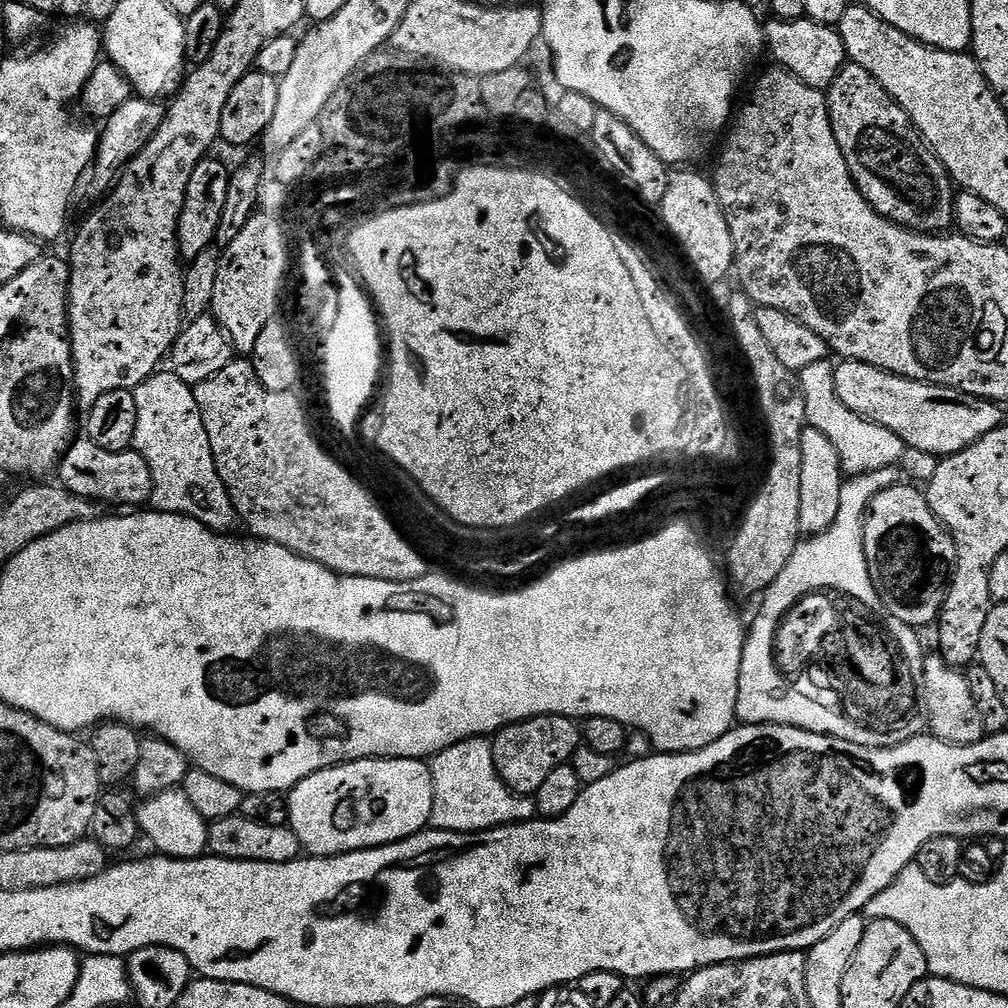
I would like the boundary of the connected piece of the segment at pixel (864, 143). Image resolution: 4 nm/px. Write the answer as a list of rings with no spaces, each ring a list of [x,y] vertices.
[[[851,62],[845,65],[838,78],[826,89],[826,95],[834,138],[838,138],[838,146],[846,158],[852,180],[866,202],[870,202],[872,209],[887,220],[893,220],[895,224],[901,224],[903,228],[910,228],[913,232],[947,233],[954,224],[958,192],[952,177],[944,169],[944,164],[932,153],[920,131],[913,126],[906,110],[898,106],[892,95],[865,68]]]

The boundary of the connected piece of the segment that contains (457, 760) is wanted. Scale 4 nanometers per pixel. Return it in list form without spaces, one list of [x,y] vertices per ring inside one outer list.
[[[491,739],[460,740],[437,756],[431,757],[430,767],[434,782],[434,810],[430,821],[433,829],[441,832],[488,832],[491,828],[501,828],[507,824],[523,824],[525,820],[533,819],[537,815],[535,799],[510,791],[498,774]]]

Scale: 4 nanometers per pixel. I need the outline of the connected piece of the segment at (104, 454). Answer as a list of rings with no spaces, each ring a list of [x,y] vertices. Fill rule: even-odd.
[[[87,438],[80,439],[72,443],[68,448],[68,453],[60,459],[58,477],[60,476],[59,483],[63,488],[70,490],[76,496],[81,496],[87,500],[95,500],[104,506],[107,506],[107,504],[144,506],[151,501],[152,475],[150,474],[150,466],[146,466],[146,462],[135,450],[111,452],[110,450],[102,450],[102,446],[98,446],[92,440]]]

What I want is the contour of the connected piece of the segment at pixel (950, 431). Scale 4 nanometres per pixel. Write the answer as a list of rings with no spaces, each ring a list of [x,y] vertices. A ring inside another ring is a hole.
[[[841,359],[839,363],[835,365],[833,376],[834,388],[842,404],[854,414],[871,420],[878,426],[884,426],[887,430],[892,430],[905,446],[914,450],[922,450],[939,458],[953,456],[966,450],[970,445],[978,443],[982,438],[986,438],[986,434],[990,434],[1005,423],[1004,412],[1000,409],[1003,407],[995,400],[983,400],[937,384],[923,384],[917,380],[907,380],[881,368],[870,366],[866,362]]]

